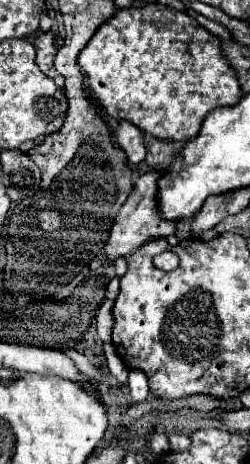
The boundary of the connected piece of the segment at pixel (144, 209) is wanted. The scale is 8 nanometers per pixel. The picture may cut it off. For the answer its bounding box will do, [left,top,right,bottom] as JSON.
[105,171,177,261]

